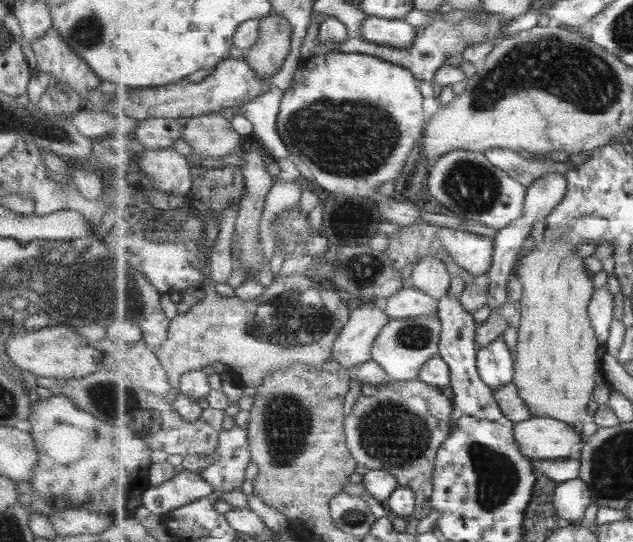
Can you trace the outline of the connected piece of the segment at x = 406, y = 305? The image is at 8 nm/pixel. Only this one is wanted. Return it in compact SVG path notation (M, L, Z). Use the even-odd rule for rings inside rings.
M414 286L399 290L383 304L383 309L391 320L438 315L438 301Z

